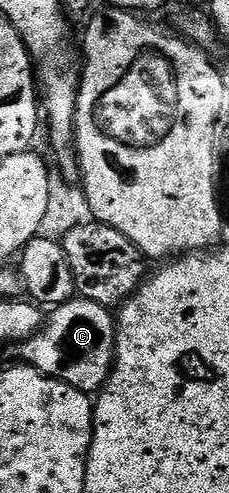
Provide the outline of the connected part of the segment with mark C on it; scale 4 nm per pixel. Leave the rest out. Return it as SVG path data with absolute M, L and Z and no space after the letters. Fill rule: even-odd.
M73 297L69 303L51 308L46 325L41 327L40 332L34 338L23 344L19 351L21 357L24 358L21 360L35 367L42 374L85 393L99 392L108 381L108 375L112 372L112 365L116 357L116 321L113 312L94 301Z

